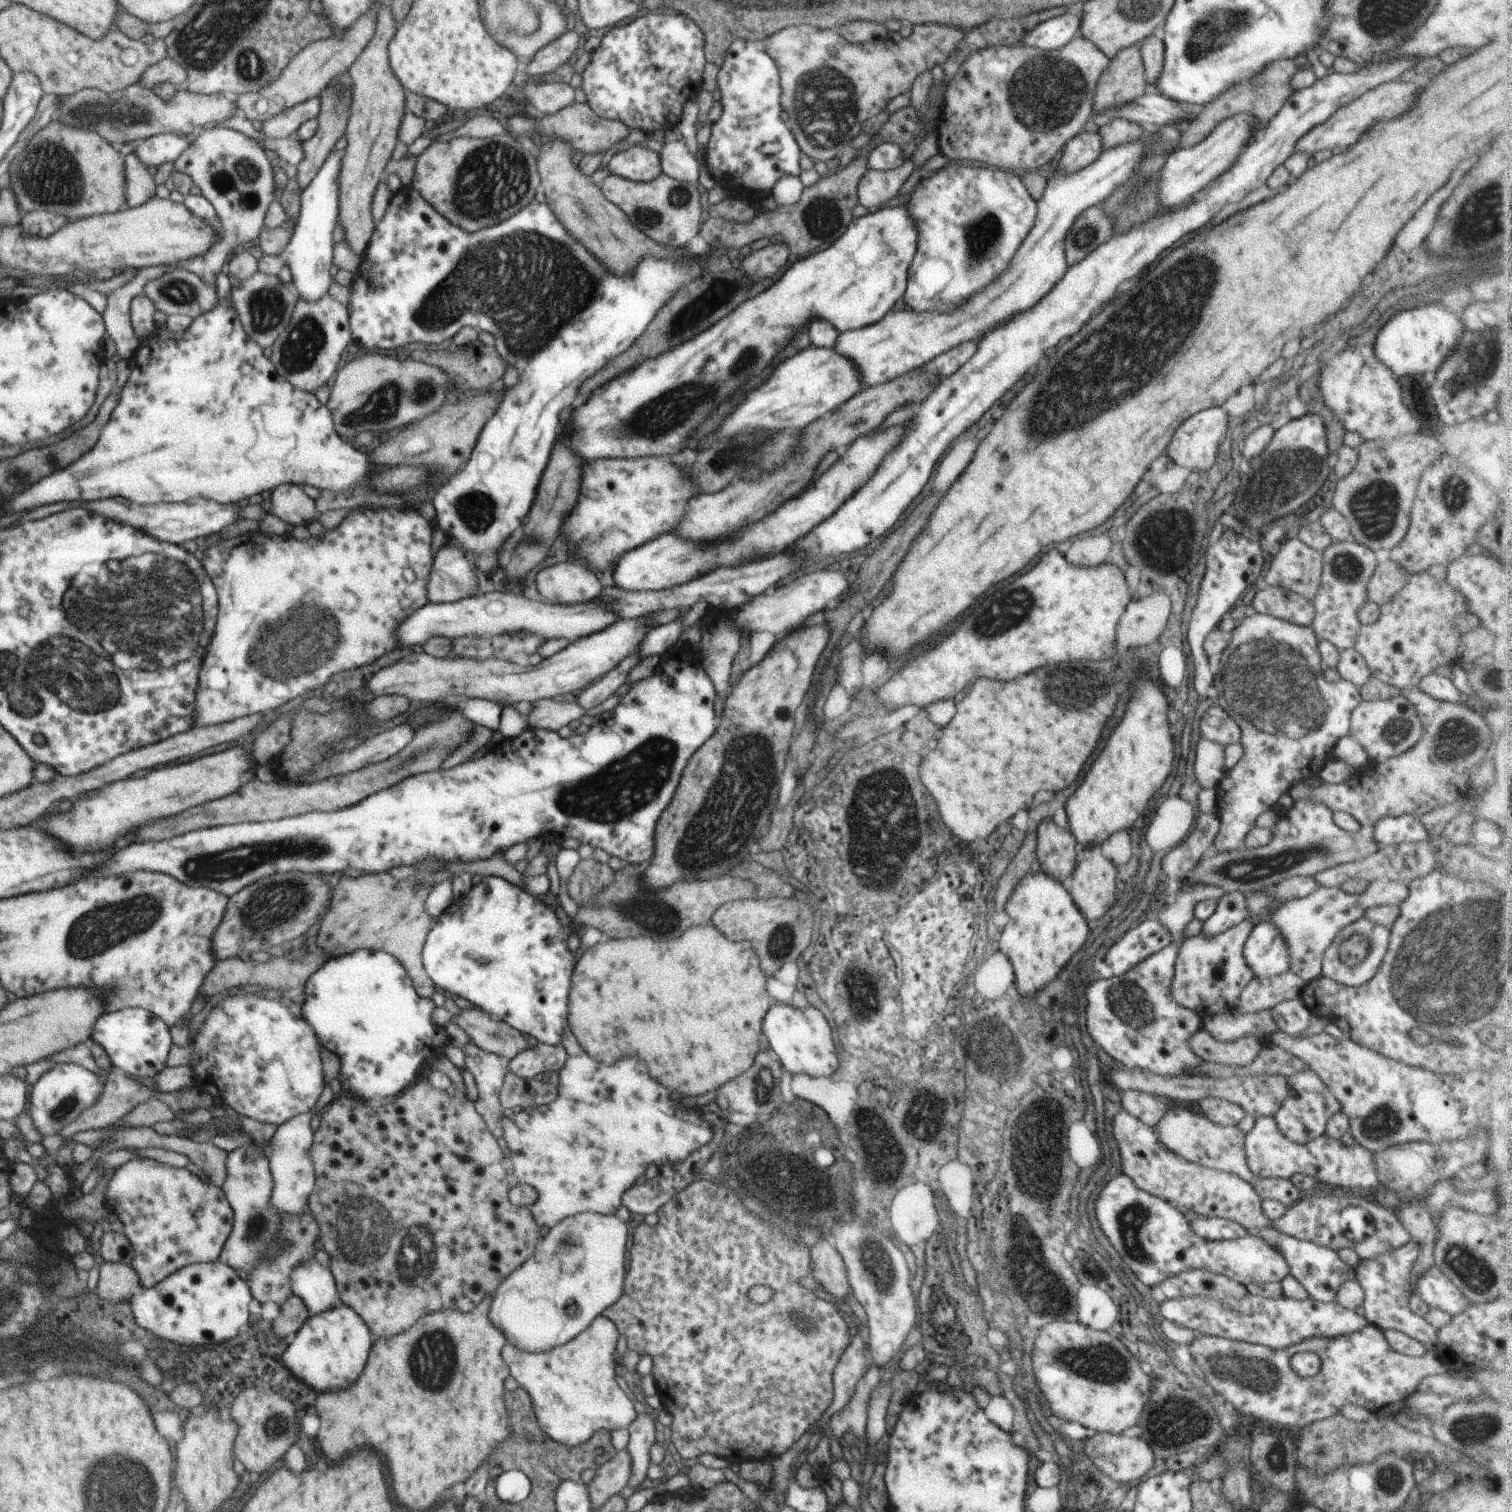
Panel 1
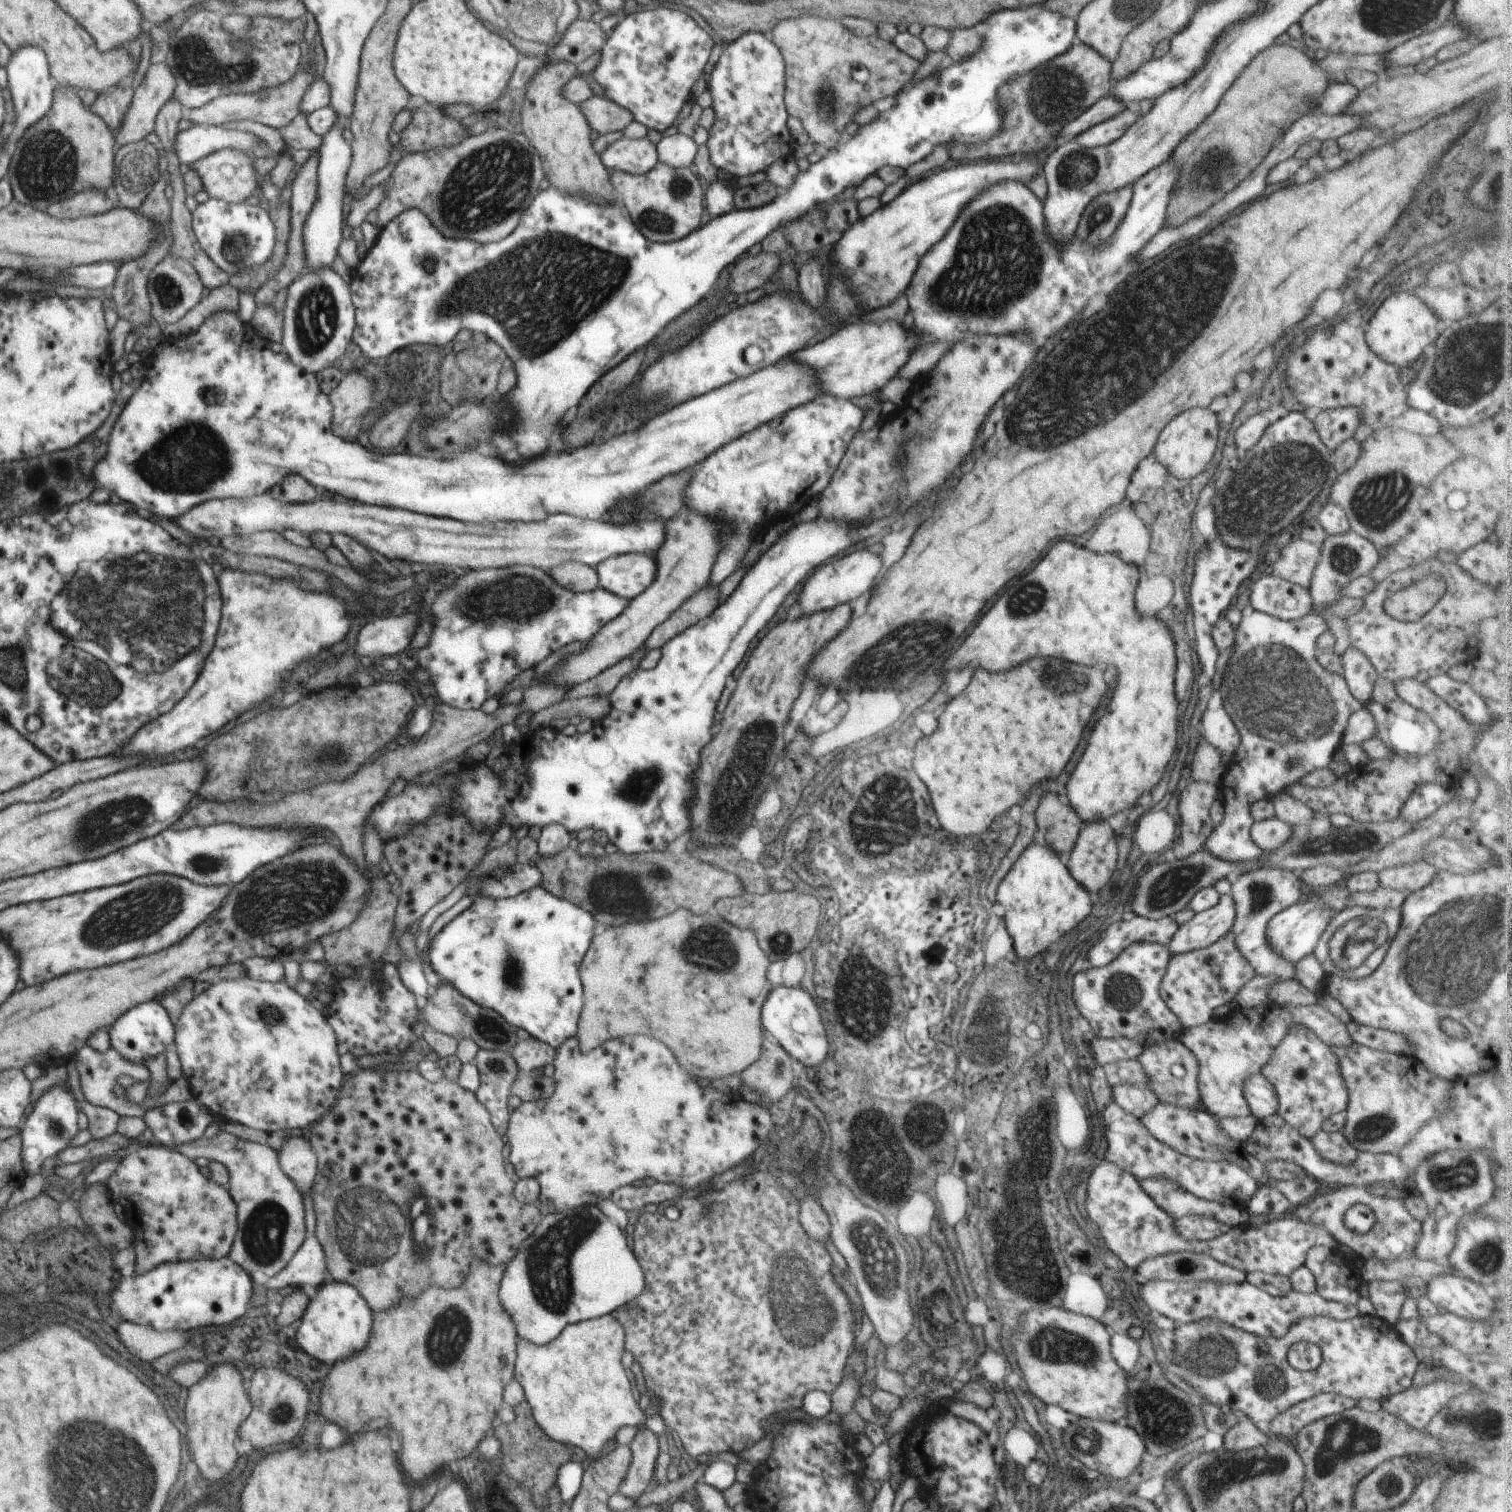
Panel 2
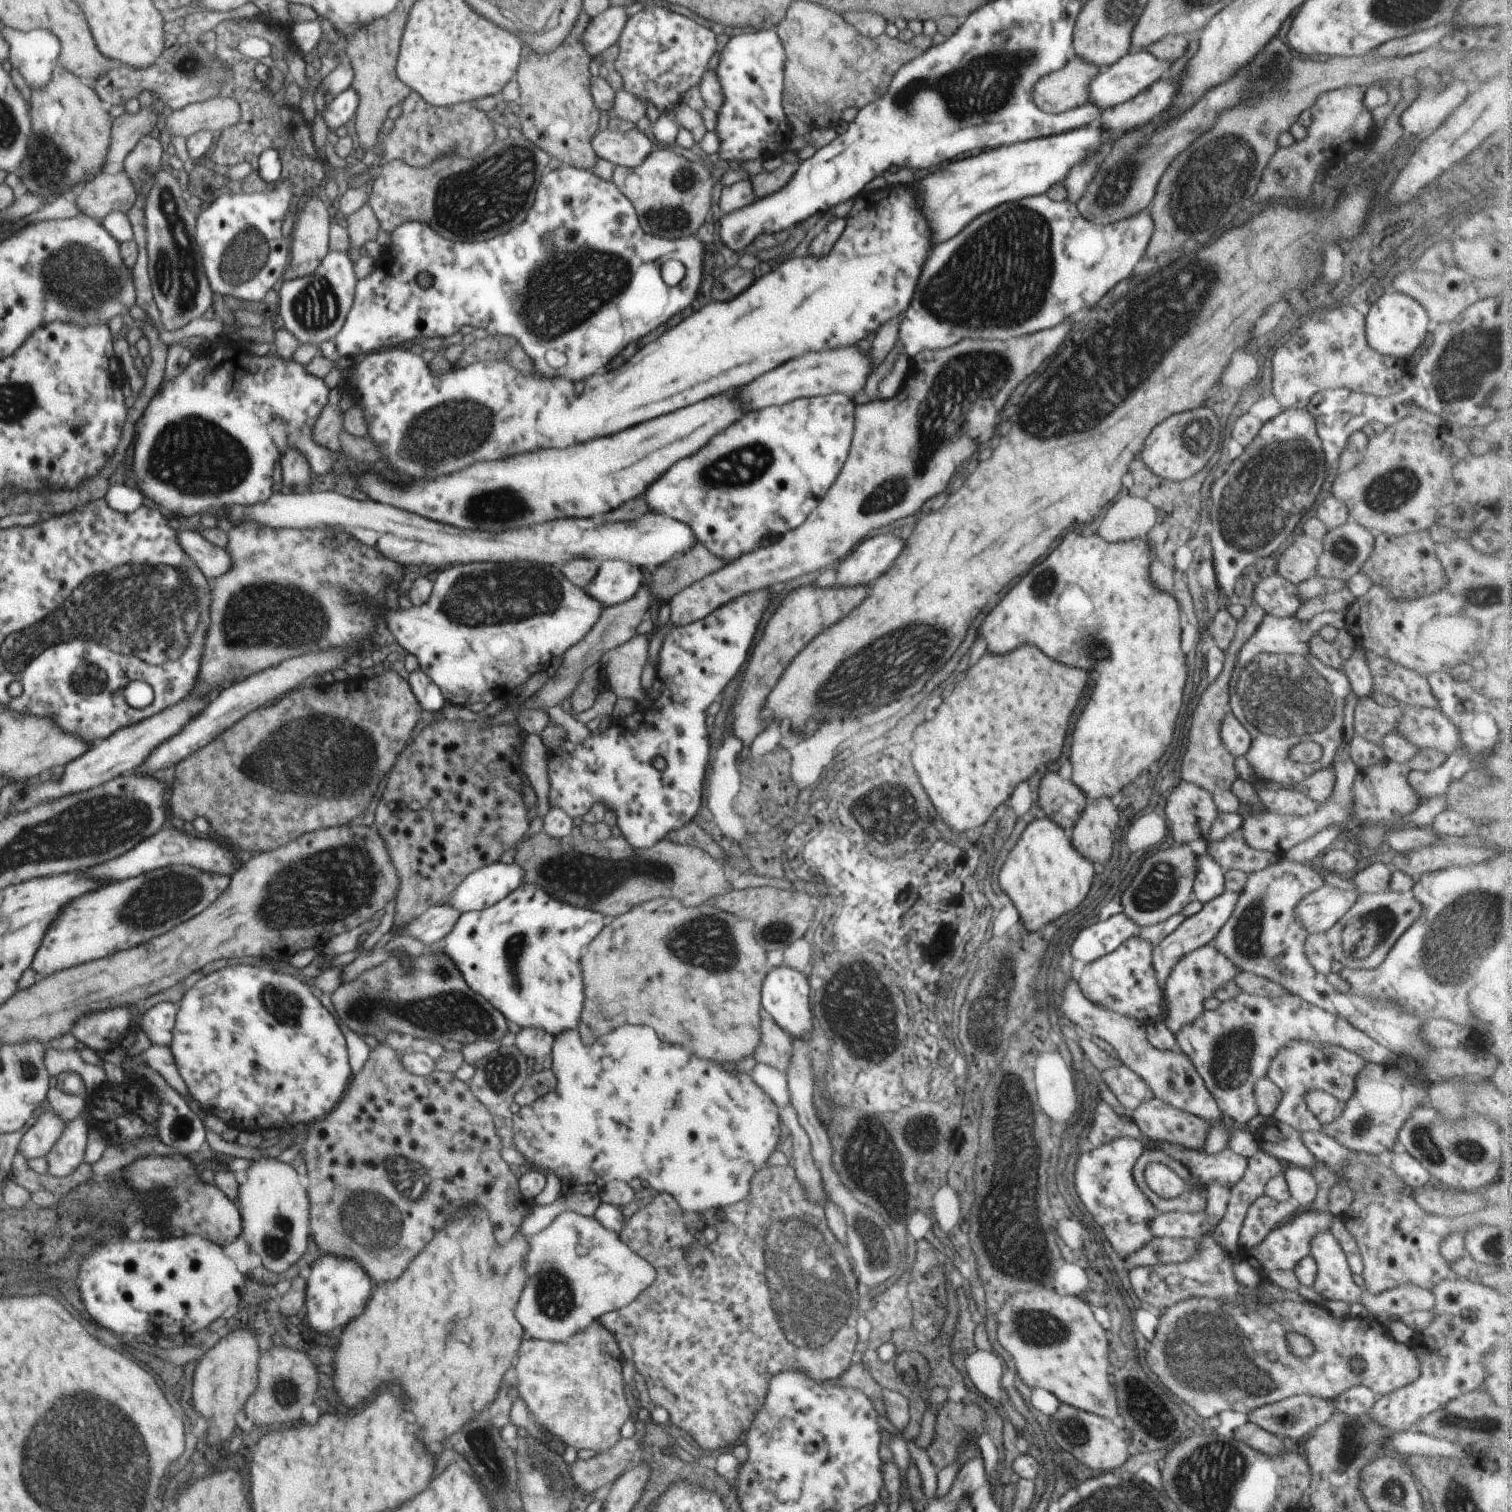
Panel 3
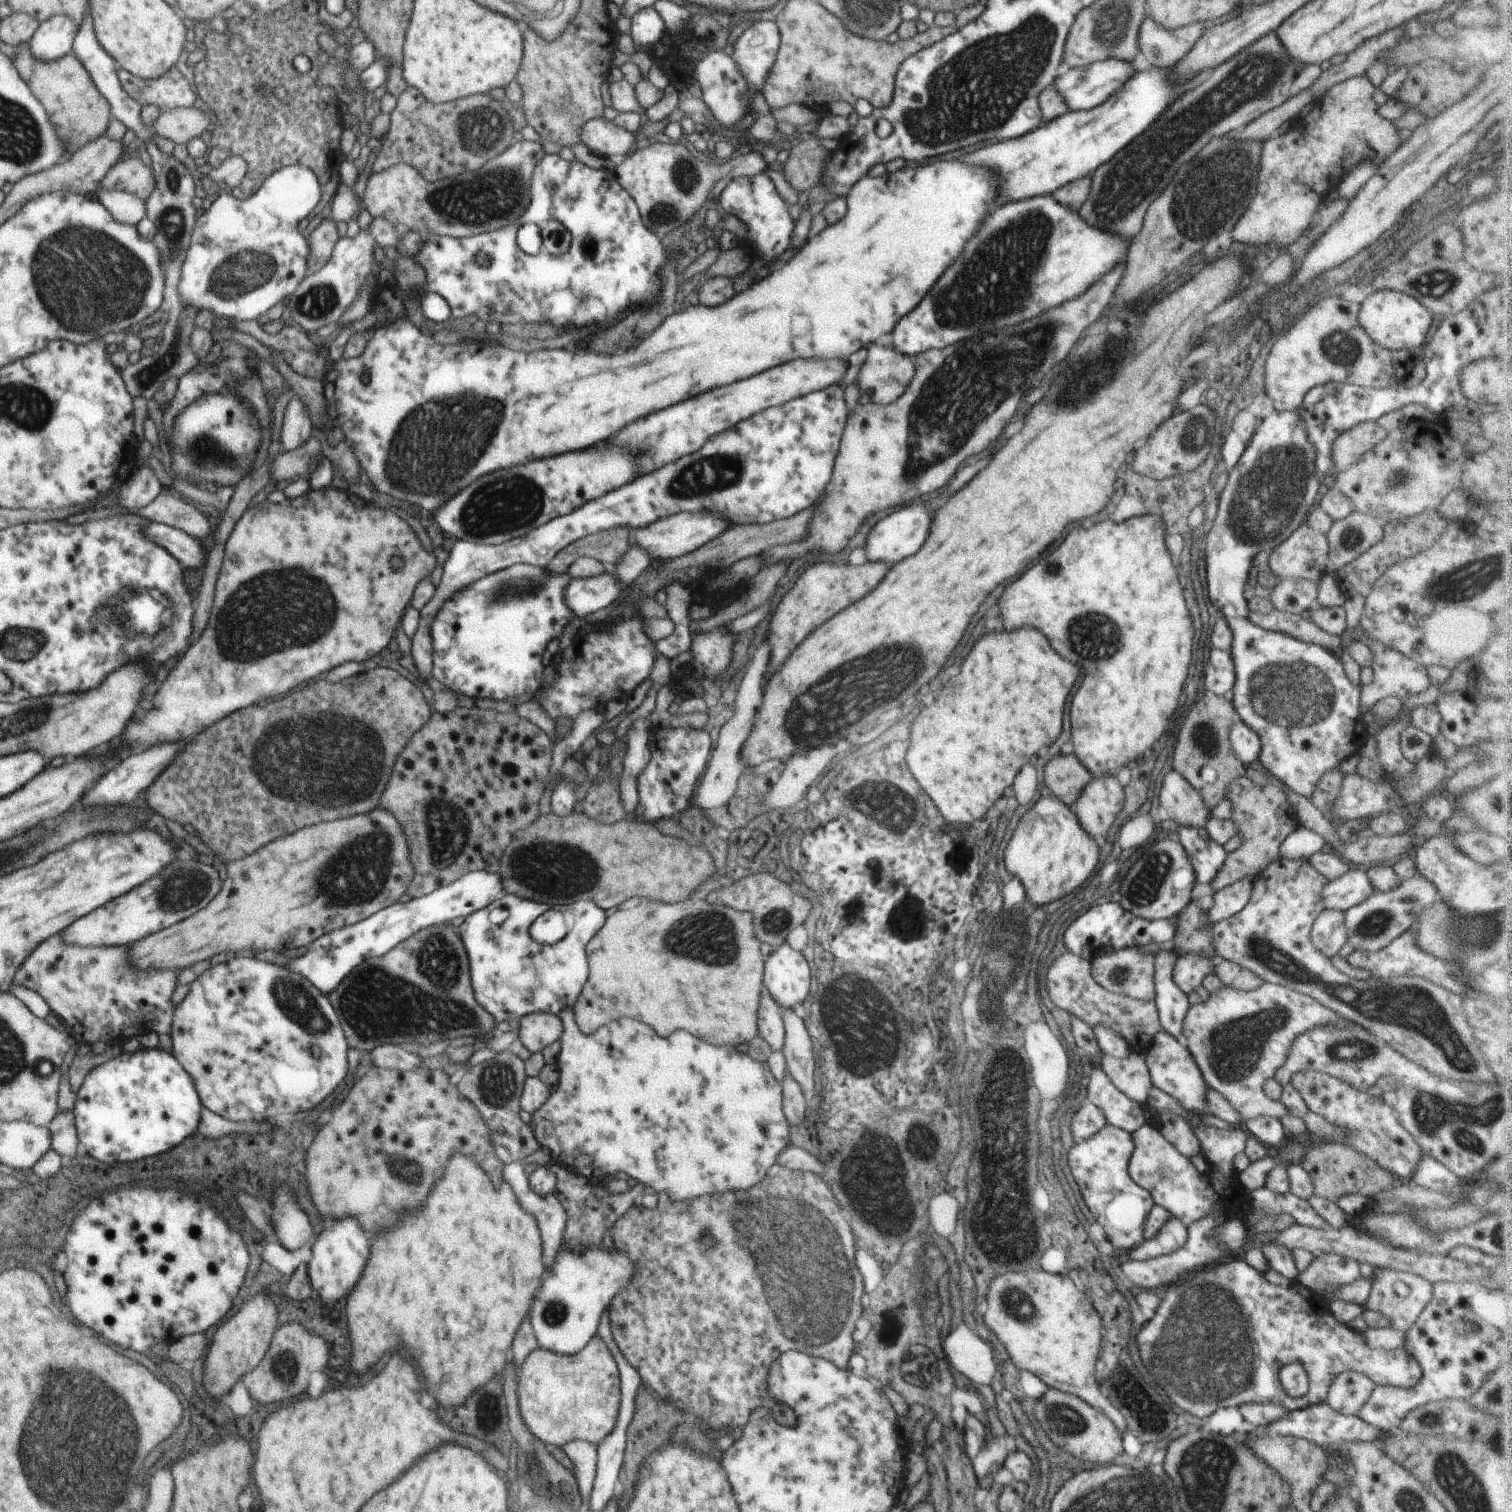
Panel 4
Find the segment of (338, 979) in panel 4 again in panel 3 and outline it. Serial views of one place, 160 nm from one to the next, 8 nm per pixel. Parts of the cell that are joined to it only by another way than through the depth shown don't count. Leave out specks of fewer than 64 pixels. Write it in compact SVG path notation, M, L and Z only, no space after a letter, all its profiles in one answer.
M498 861L471 872L456 887L452 898L447 903L452 905L455 909L458 909L461 914L466 911L479 911L506 898L506 896L522 885L524 880L525 872L518 863L515 862L505 865Z

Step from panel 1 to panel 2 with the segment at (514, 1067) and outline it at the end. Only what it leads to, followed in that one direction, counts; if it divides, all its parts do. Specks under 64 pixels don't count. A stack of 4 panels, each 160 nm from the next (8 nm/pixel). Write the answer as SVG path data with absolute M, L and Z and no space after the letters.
M530 1037L520 1040L511 1055L520 1071L530 1072L552 1064L555 1054L556 1050L549 1044Z

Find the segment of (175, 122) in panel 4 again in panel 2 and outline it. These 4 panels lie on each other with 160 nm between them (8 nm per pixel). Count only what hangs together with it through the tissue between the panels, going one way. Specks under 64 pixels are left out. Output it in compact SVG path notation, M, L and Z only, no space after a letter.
M306 59L298 66L297 71L286 81L267 89L267 95L259 97L256 93L230 93L215 98L197 109L186 111L186 118L196 125L208 126L233 126L236 120L257 119L259 122L266 122L268 126L275 129L287 125L298 113L299 104L310 88L314 80L314 70Z

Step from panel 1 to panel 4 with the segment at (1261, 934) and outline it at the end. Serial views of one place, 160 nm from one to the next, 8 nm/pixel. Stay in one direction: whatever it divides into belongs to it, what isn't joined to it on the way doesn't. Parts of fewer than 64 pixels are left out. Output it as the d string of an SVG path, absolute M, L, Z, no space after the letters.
M1352 866L1336 880L1328 881L1321 890L1321 902L1326 911L1344 911L1360 904L1375 888L1370 884L1366 868Z

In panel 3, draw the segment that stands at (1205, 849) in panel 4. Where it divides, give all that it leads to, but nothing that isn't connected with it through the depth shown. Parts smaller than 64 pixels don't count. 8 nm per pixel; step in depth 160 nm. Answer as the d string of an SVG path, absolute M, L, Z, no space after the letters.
M1209 855L1197 856L1199 871L1193 884L1194 898L1205 905L1225 892L1225 878L1221 866Z

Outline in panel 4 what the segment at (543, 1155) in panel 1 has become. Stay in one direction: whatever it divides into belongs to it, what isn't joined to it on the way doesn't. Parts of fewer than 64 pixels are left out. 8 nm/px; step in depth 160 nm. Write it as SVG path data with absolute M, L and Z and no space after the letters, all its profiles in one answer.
M565 1009L558 1016L563 1022L563 1031L559 1038L561 1049L555 1065L559 1072L559 1081L551 1090L546 1102L532 1113L531 1122L526 1124L539 1146L550 1151L553 1161L563 1163L568 1168L580 1172L582 1176L586 1176L584 1174L586 1168L590 1168L594 1175L598 1170L602 1170L604 1174L626 1172L630 1178L636 1178L656 1192L665 1192L674 1201L686 1202L706 1195L752 1188L767 1175L770 1167L777 1162L778 1155L790 1144L791 1126L783 1111L783 1088L772 1076L767 1062L760 1063L754 1061L748 1054L738 1054L735 1047L726 1050L724 1046L722 1048L710 1046L688 1032L674 1032L670 1038L660 1038L650 1026L638 1020L621 1018L602 1026L594 1034L585 1035L578 1028L572 1009Z

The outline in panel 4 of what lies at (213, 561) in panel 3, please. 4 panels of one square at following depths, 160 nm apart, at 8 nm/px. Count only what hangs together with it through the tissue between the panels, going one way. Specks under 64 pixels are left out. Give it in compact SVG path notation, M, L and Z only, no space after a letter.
M148 522L143 533L158 545L165 547L187 571L199 570L205 564L203 542L195 536L164 523Z

